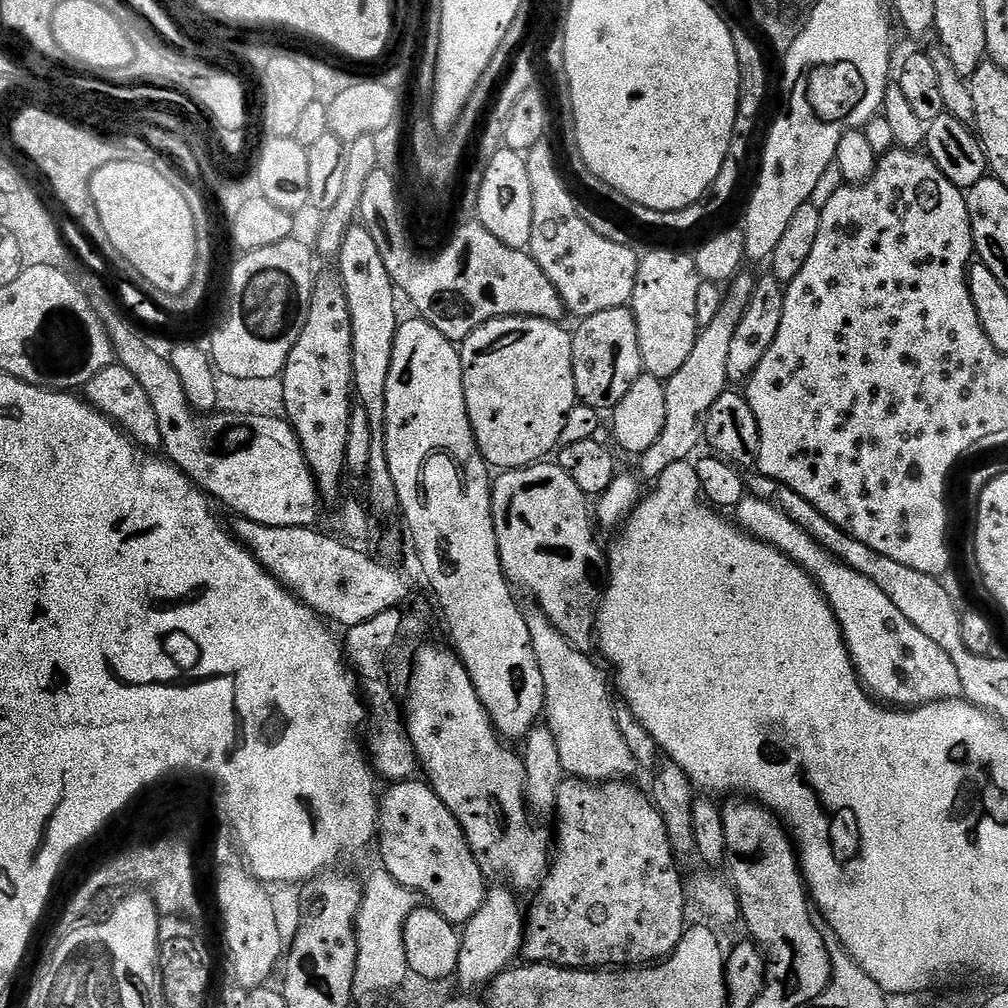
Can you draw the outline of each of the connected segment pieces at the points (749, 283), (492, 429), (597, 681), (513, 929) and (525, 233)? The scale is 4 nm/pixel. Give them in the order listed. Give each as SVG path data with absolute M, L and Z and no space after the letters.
M741 270L732 277L724 294L722 310L718 310L710 326L699 329L690 358L686 358L678 374L666 381L666 426L662 426L658 442L654 442L654 446L639 457L640 472L648 482L663 476L666 466L687 461L691 457L688 455L699 444L705 443L706 414L710 414L710 406L714 406L714 402L718 402L720 395L729 387L726 362L730 358L730 342L734 339L734 330L738 330L738 322L742 322L742 314L746 314L746 306L750 306L756 293L757 283L757 277L752 277L748 270Z
M499 316L497 320L486 322L478 326L478 330L471 332L459 345L458 351L462 362L462 382L466 394L466 410L470 418L470 426L474 430L474 438L482 458L492 470L507 470L510 468L525 468L531 464L538 464L549 459L548 456L560 448L562 426L566 426L566 418L570 410L578 403L576 387L574 386L574 354L572 353L572 332L564 329L563 323L555 320L543 320L533 316Z
M535 606L524 612L526 626L530 629L530 646L534 650L534 658L538 658L538 670L542 670L544 679L544 703L546 705L546 726L554 734L554 742L558 742L558 758L562 758L562 766L569 777L577 780L595 780L607 782L617 778L628 778L631 772L637 771L630 750L626 750L626 738L618 730L616 721L617 709L612 709L612 700L608 697L610 680L596 668L584 668L585 653L570 643L566 637L546 618L546 614Z
M489 887L478 914L470 918L463 925L460 932L460 953L455 979L466 991L472 992L475 988L487 989L488 985L508 968L513 967L515 956L519 957L524 945L524 925L526 912L516 899L517 893L511 887Z
M502 147L483 168L485 178L478 199L478 223L498 242L511 248L527 249L530 230L534 226L534 194L530 190L530 170L527 159L521 153Z

